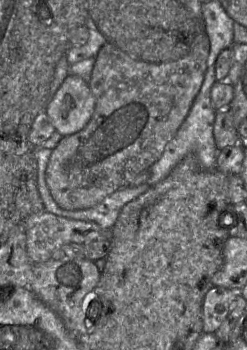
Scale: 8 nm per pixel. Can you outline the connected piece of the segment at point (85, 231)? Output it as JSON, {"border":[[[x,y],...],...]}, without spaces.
{"border":[[[47,211],[30,215],[22,222],[22,225],[26,233],[27,254],[35,265],[50,260],[54,253],[65,244],[87,244],[97,239],[110,237],[110,229],[104,229],[95,222],[69,219]]]}

